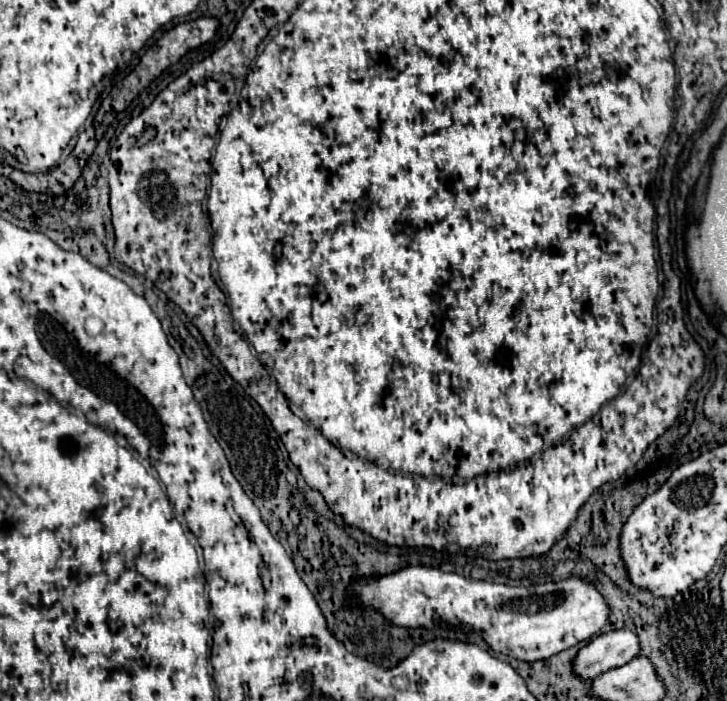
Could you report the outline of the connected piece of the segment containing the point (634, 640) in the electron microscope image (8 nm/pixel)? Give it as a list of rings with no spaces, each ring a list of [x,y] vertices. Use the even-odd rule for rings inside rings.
[[[613,630],[599,634],[585,644],[575,658],[573,674],[579,678],[595,678],[611,668],[619,668],[639,656],[639,638],[629,630]]]

